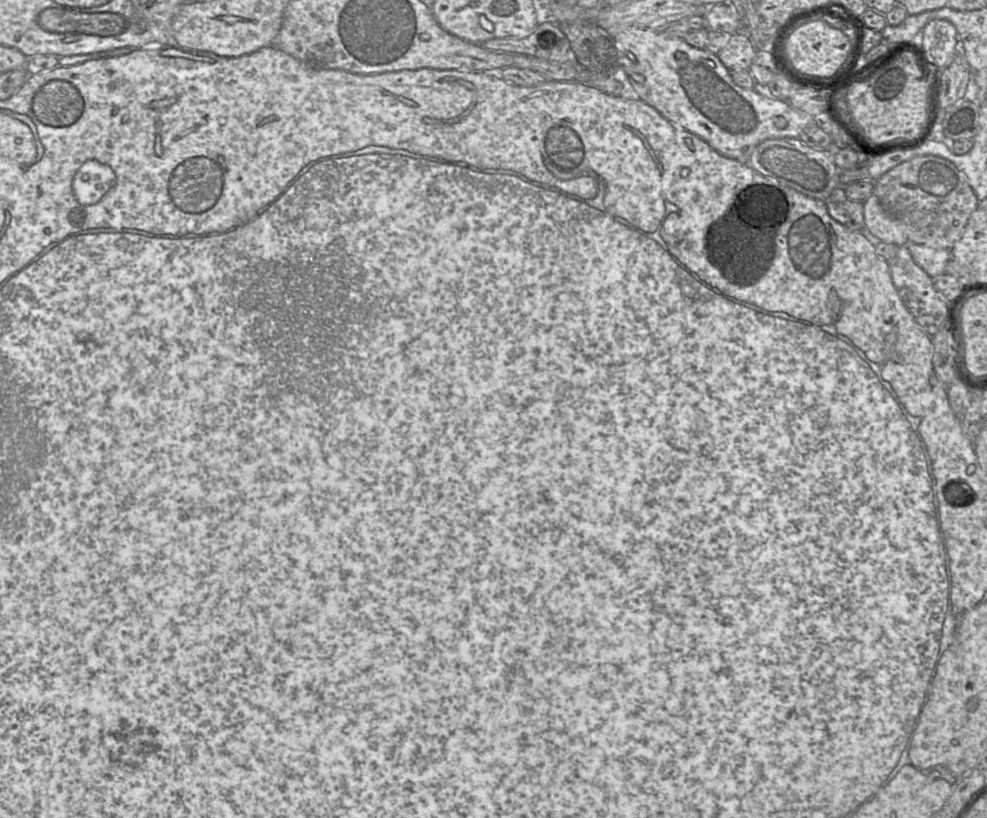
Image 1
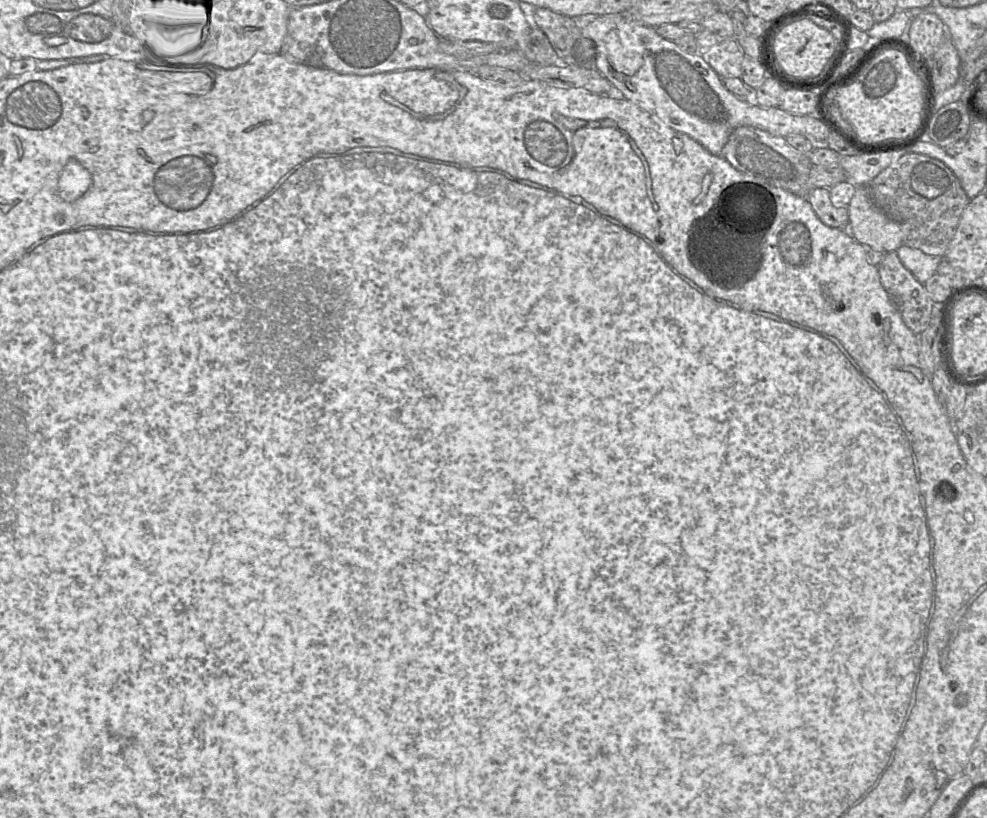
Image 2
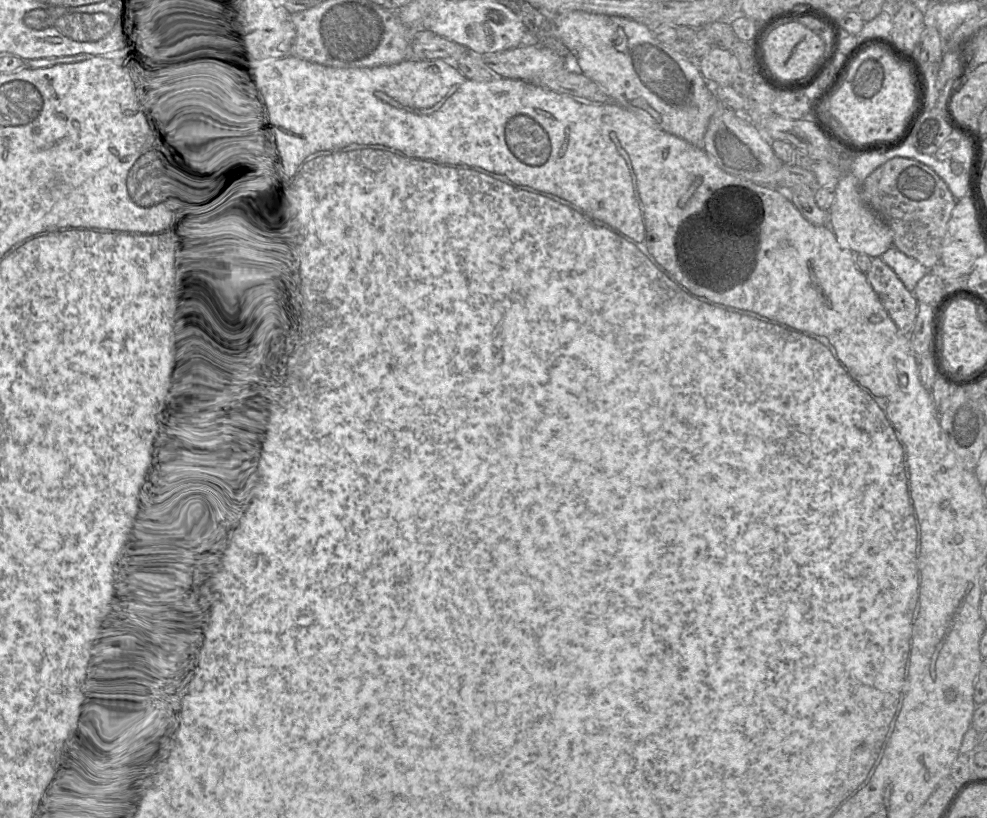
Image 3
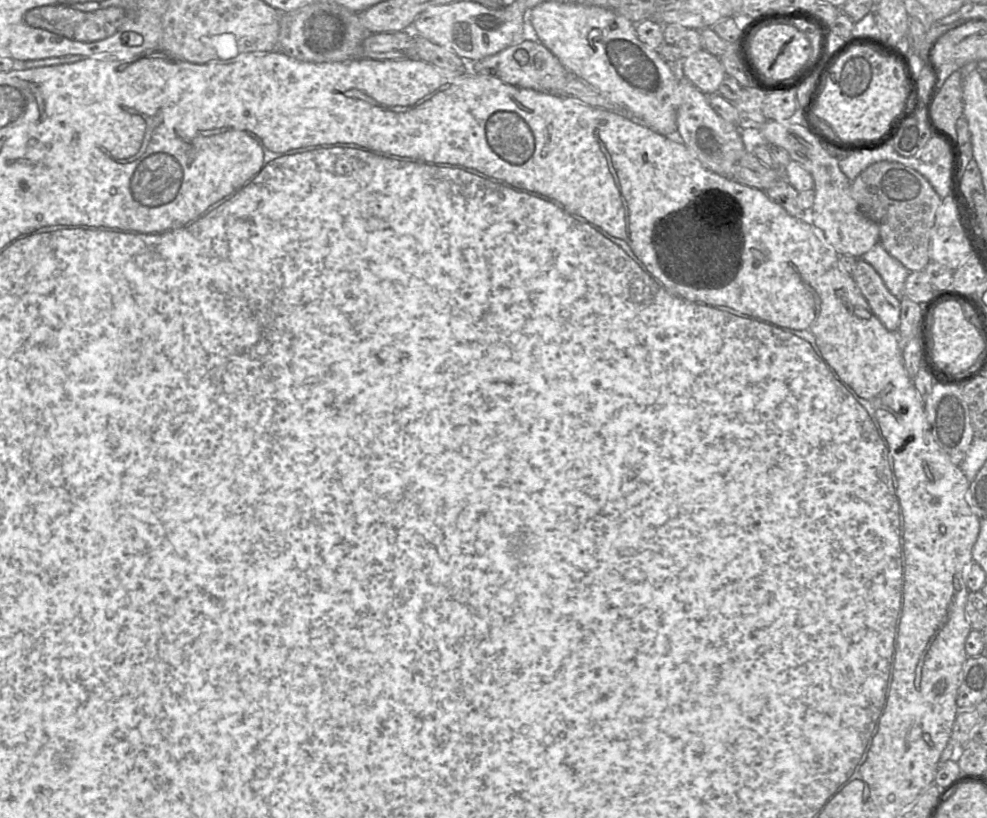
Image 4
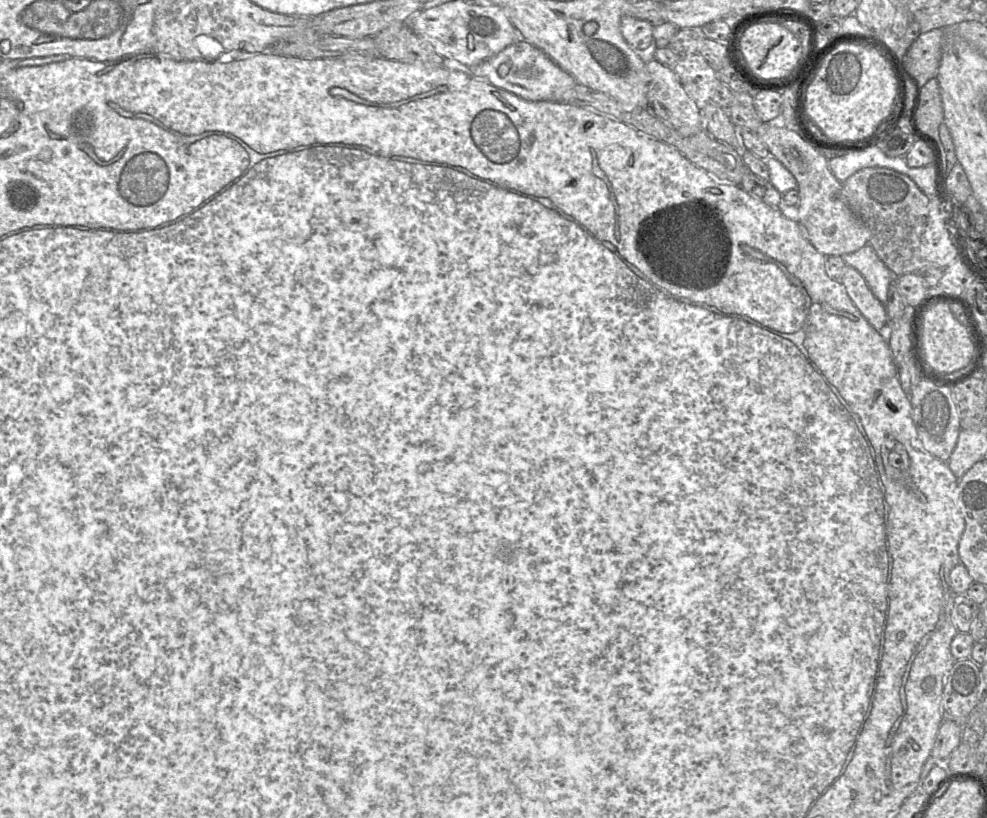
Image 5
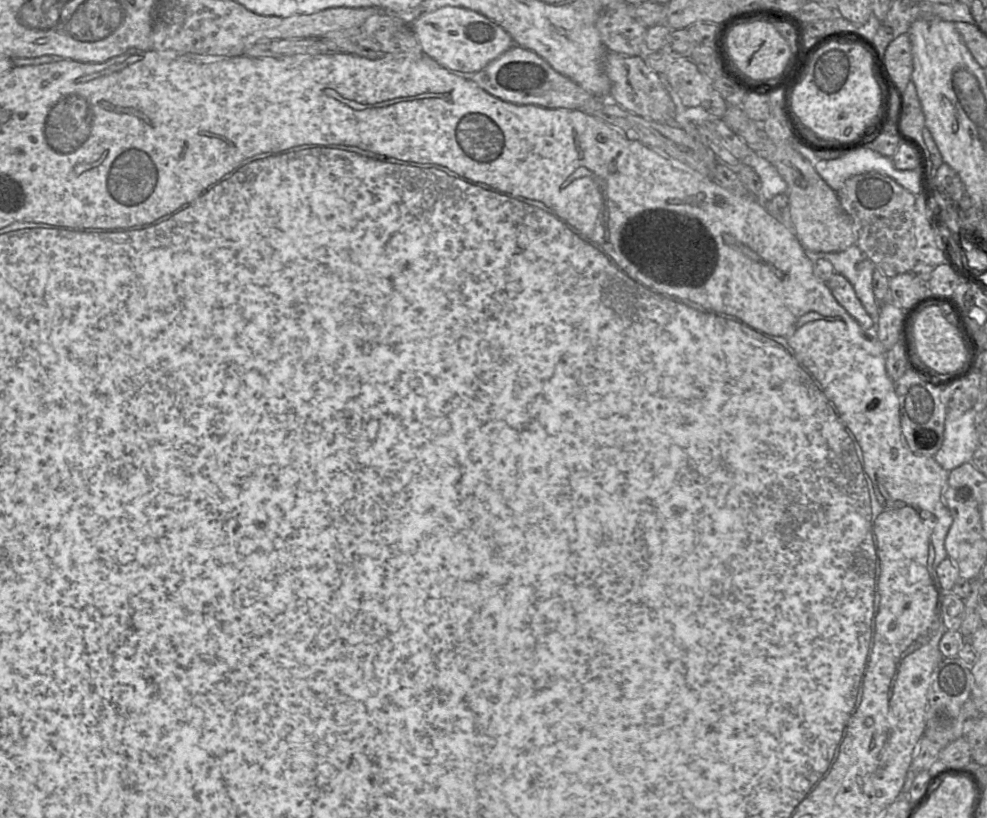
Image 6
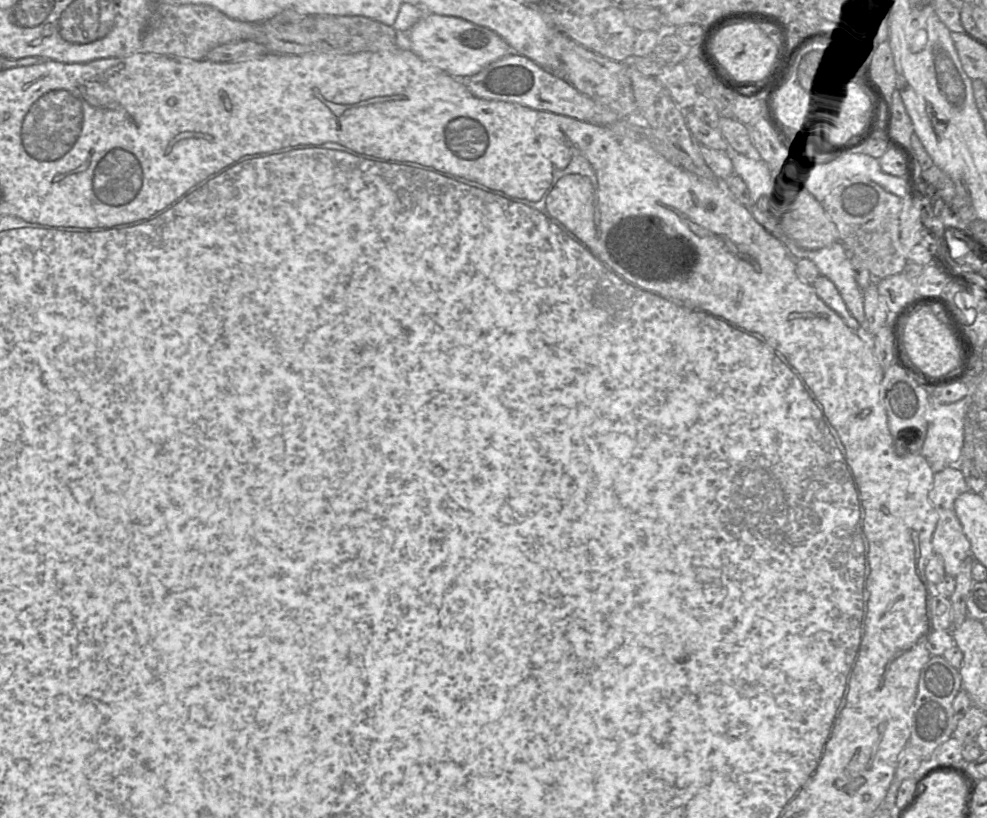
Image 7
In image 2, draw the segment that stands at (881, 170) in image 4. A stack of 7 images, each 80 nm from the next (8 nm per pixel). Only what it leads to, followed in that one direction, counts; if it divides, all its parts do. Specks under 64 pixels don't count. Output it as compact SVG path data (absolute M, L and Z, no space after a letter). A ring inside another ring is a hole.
M915 153L902 156L866 187L875 205L901 227L905 246L937 257L945 256L961 215L971 200L947 165Z

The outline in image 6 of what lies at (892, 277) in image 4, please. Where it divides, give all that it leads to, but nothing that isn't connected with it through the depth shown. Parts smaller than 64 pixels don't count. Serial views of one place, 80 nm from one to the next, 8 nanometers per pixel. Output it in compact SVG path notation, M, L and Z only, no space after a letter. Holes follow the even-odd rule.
M856 245L841 252L811 254L813 257L829 261L835 273L843 275L853 286L866 312L877 324L880 303L876 300L873 289L875 264Z

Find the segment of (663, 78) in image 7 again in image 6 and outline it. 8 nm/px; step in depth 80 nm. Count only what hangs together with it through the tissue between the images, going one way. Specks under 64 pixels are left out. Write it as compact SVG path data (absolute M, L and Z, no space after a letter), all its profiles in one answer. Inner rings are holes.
M690 58L674 59L660 75L686 108L700 106L712 90L712 82Z

